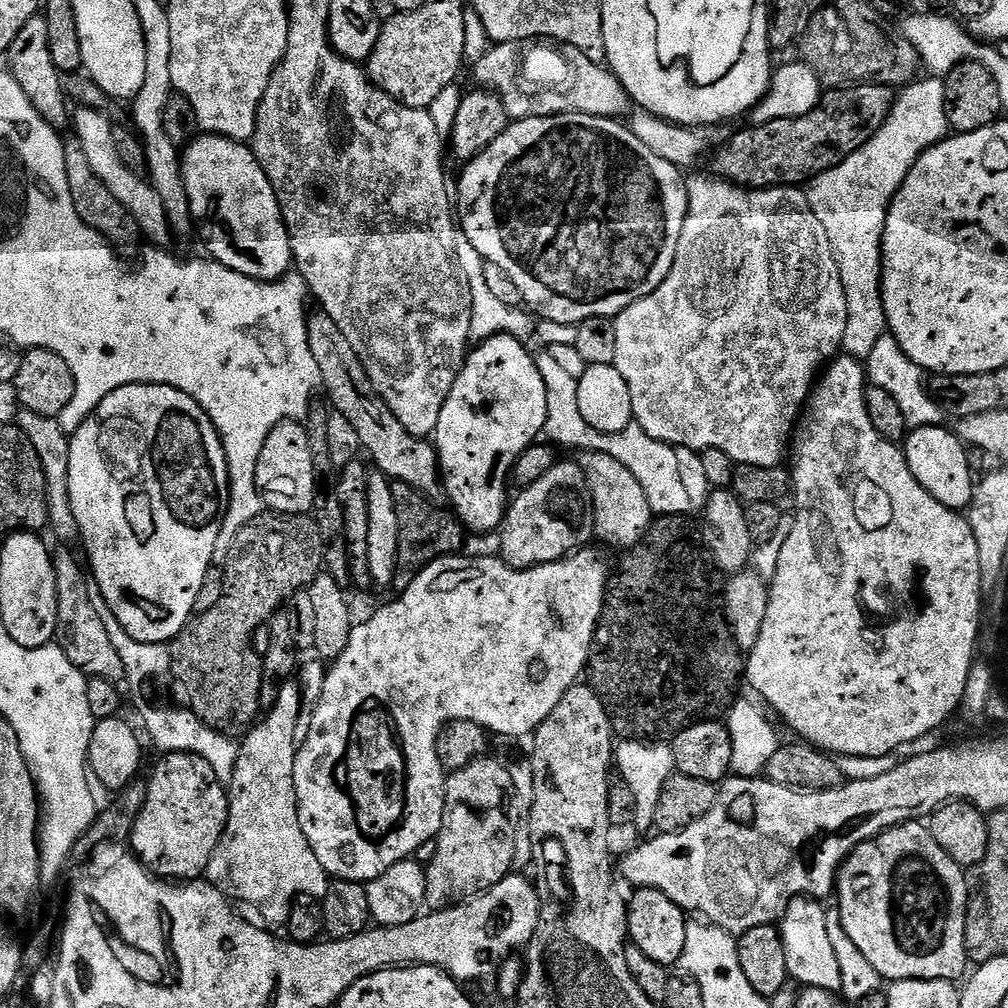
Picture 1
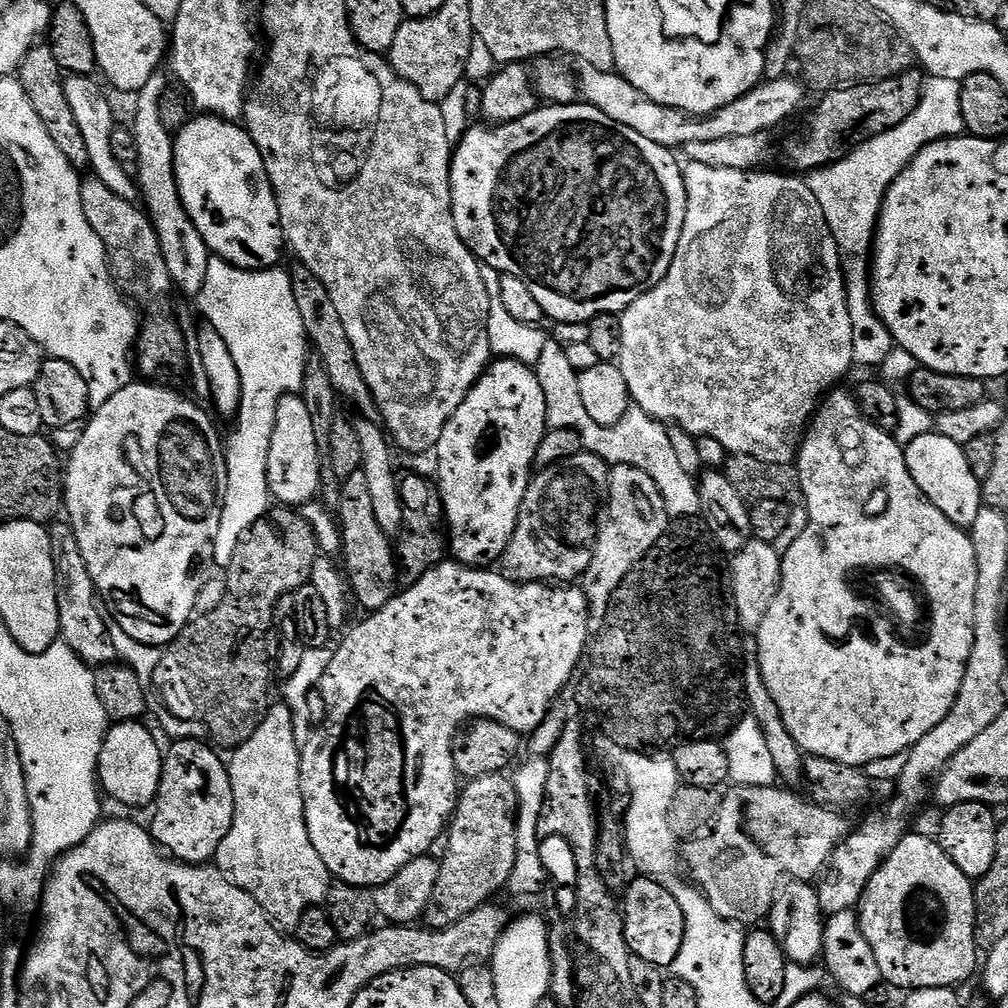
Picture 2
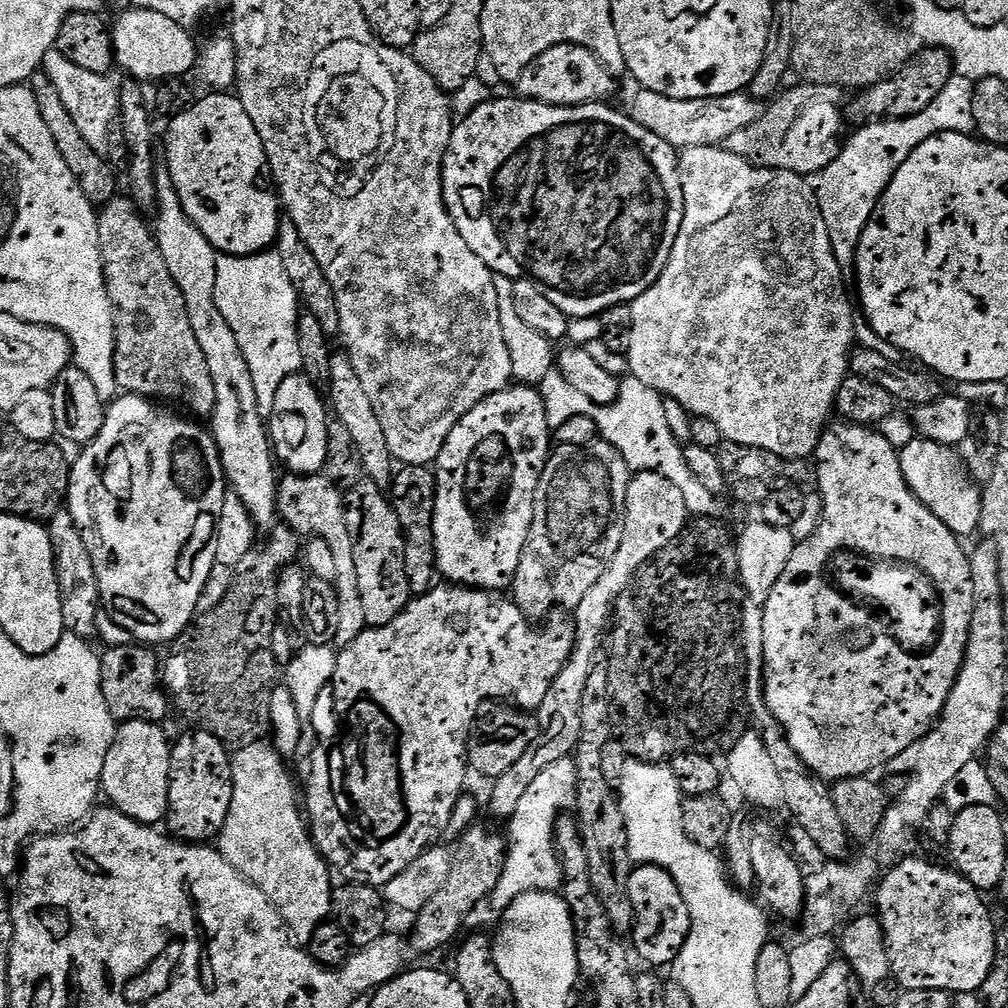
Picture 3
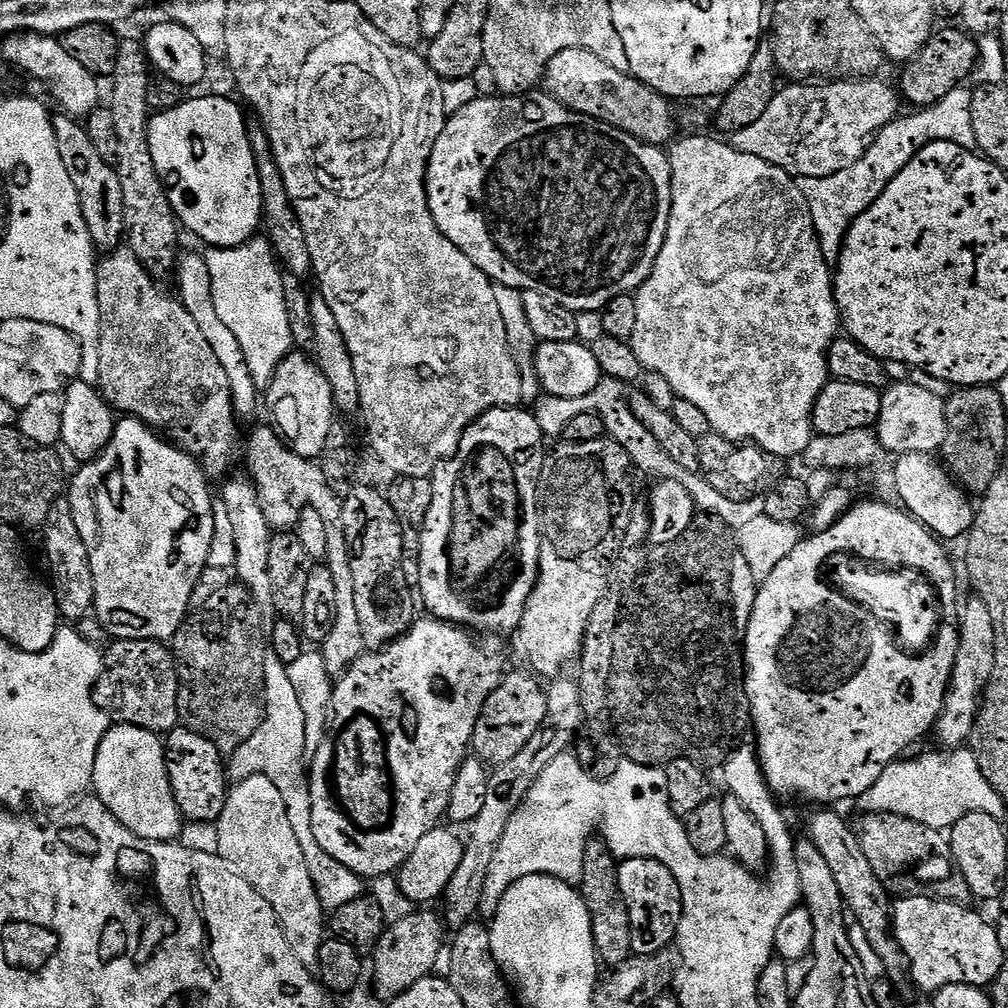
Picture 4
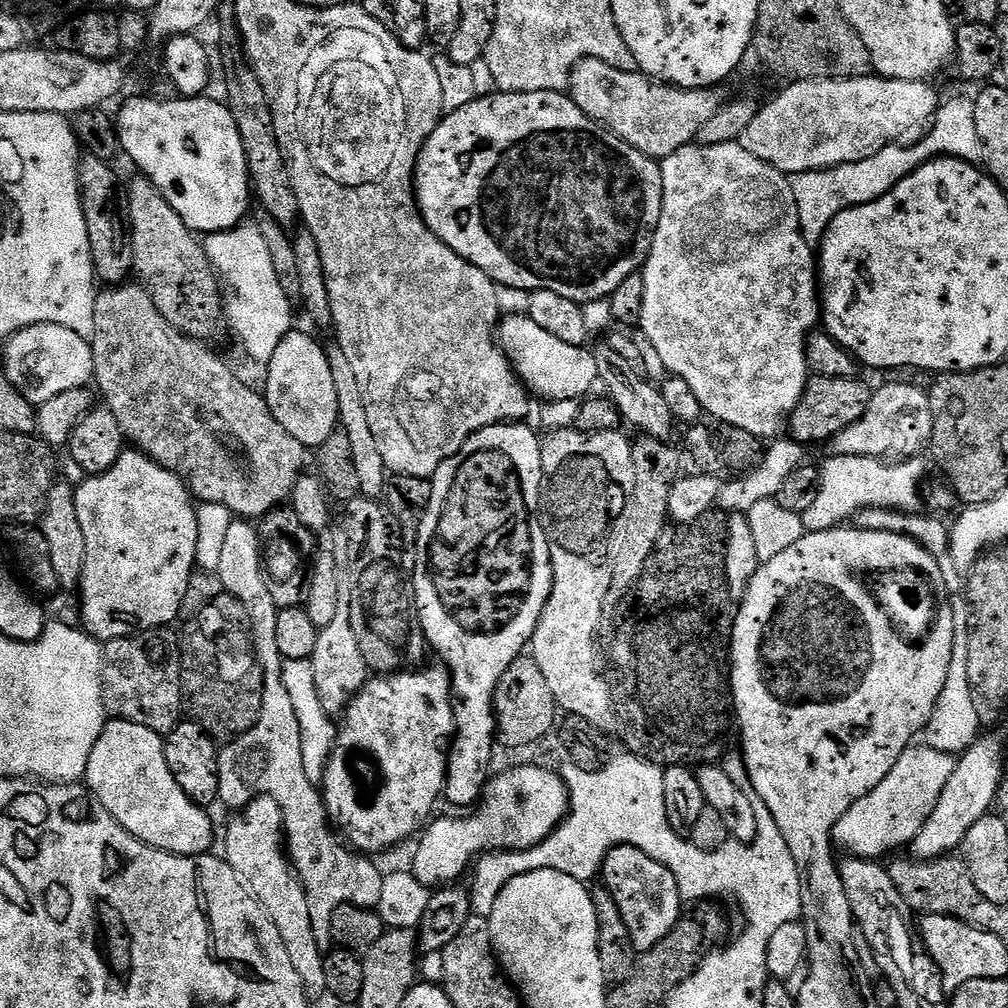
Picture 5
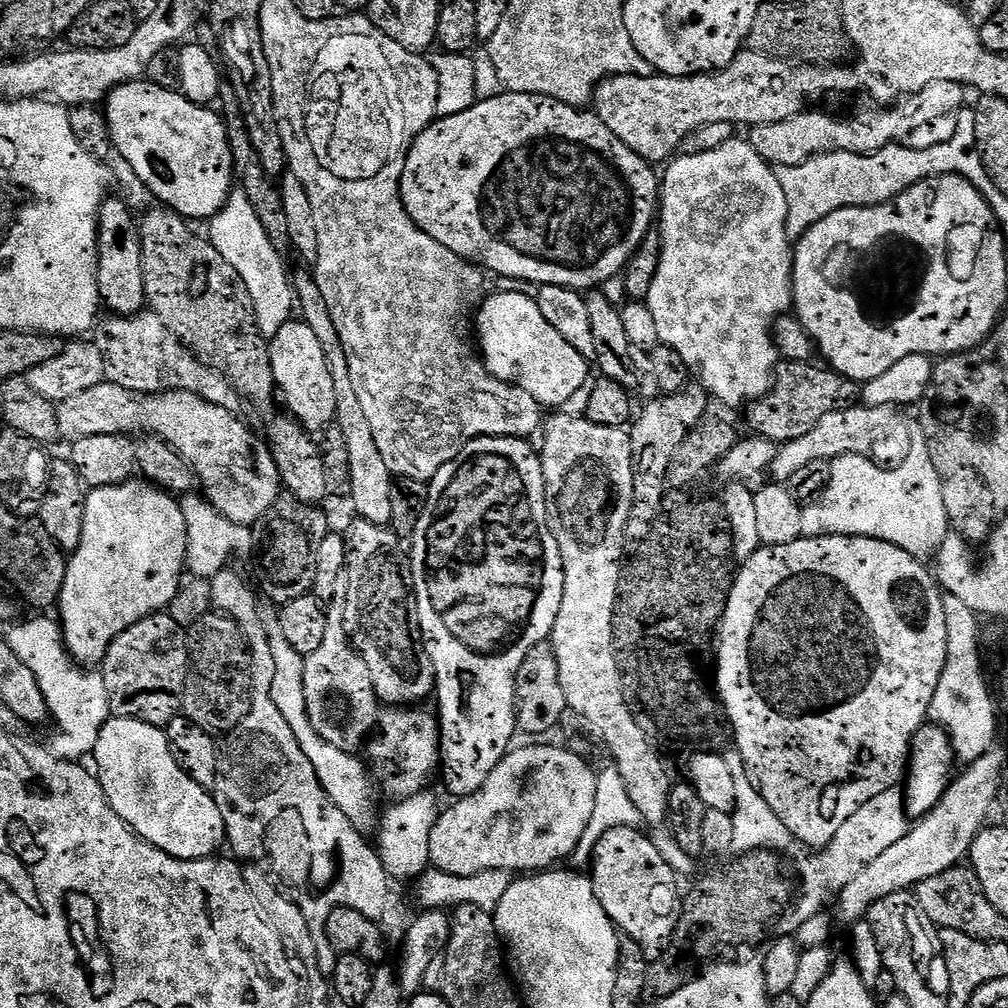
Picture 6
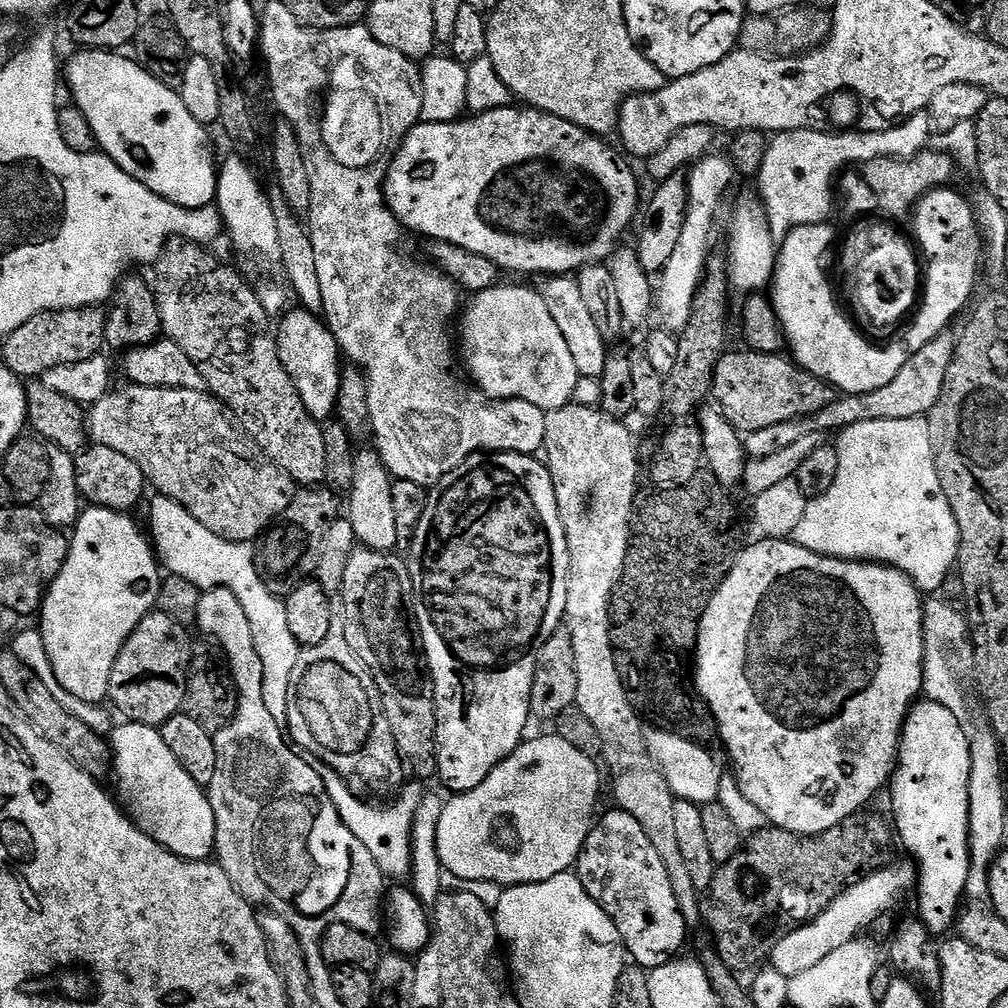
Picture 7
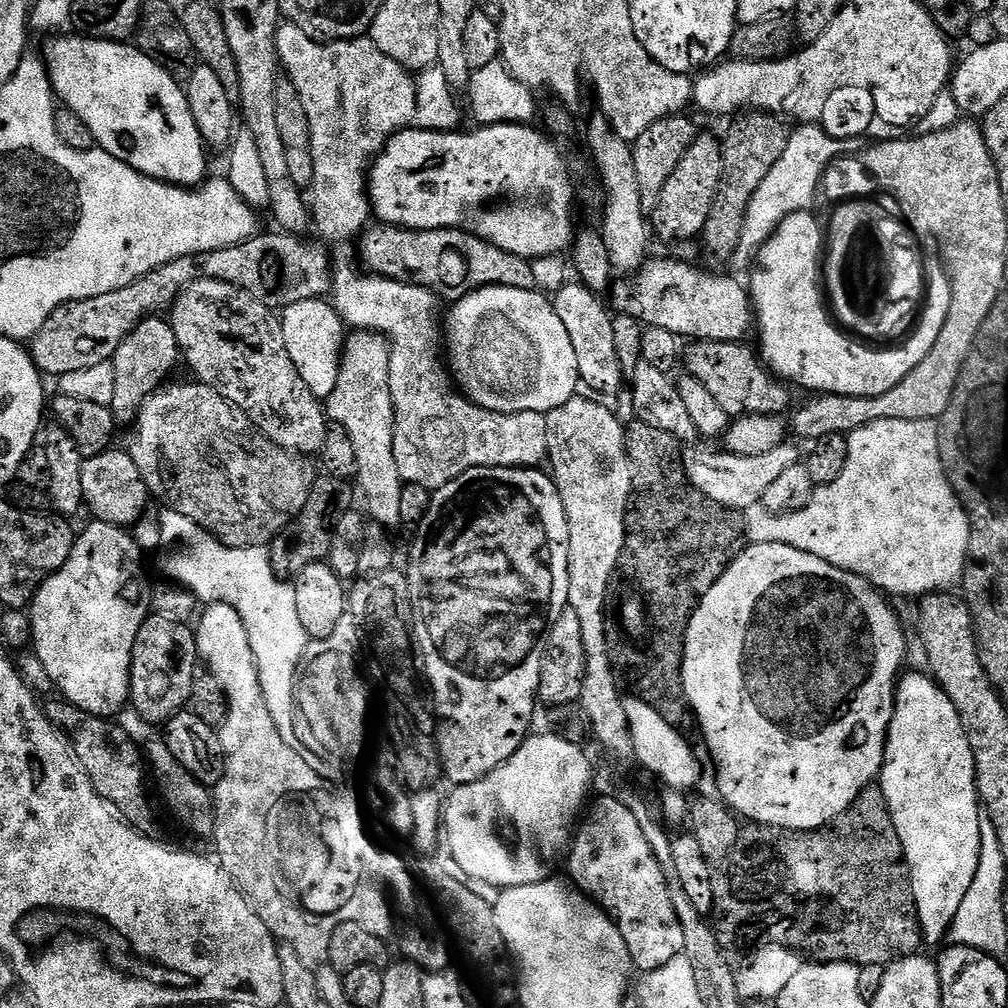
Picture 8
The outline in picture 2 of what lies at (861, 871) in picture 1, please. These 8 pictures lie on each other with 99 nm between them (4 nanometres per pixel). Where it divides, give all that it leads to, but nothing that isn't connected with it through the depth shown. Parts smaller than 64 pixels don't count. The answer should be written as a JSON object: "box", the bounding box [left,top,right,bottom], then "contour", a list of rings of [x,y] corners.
{"box":[858,834,977,990],"contour":[[[913,834],[901,838],[870,878],[858,905],[860,929],[874,950],[883,979],[898,990],[955,989],[956,984],[966,983],[975,972],[977,975],[975,892],[973,881],[950,862],[939,839]]]}

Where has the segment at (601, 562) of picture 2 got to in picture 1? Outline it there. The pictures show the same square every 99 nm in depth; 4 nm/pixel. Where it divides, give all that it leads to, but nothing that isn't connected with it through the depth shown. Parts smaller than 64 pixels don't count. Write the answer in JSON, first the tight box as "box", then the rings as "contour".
{"box":[578,451,654,548],"contour":[[[585,451],[580,458],[578,467],[588,479],[588,489],[592,495],[596,519],[595,539],[612,548],[635,548],[654,523],[652,507],[650,502],[646,502],[646,492],[642,486],[638,486],[638,478],[634,478],[634,474],[630,474],[630,470],[622,466],[618,458],[610,458],[610,454],[605,452]]]}

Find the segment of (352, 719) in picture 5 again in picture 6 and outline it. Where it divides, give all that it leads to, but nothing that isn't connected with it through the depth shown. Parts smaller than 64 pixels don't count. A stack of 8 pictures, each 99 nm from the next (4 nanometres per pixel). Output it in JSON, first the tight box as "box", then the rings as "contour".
{"box":[366,706,440,798],"contour":[[[392,706],[381,711],[378,716],[378,731],[367,741],[366,753],[367,763],[370,765],[371,775],[376,776],[378,783],[384,787],[384,792],[392,798],[403,798],[414,795],[425,787],[427,778],[431,772],[437,771],[440,763],[440,725],[437,717],[432,716],[420,706]]]}

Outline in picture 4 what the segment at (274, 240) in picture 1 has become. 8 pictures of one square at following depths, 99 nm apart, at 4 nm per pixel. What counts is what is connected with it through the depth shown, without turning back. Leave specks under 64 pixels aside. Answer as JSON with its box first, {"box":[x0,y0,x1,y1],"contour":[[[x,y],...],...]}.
{"box":[148,97,264,248],"contour":[[[226,97],[188,98],[176,108],[157,111],[148,122],[150,154],[168,190],[168,200],[176,212],[177,221],[185,229],[188,227],[198,239],[205,240],[205,245],[217,248],[247,244],[257,235],[264,214],[262,186],[258,182],[254,150],[250,150],[249,121],[244,120],[245,109],[234,101]]]}

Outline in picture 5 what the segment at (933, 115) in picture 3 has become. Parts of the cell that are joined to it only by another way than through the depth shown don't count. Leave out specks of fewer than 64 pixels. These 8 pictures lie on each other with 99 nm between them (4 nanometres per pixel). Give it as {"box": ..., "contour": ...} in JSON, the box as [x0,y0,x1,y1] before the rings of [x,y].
{"box":[791,100,982,245],"contour":[[[948,100],[940,105],[940,111],[934,117],[934,123],[919,137],[917,144],[903,148],[903,143],[888,144],[878,154],[862,162],[850,162],[837,168],[827,168],[821,172],[803,172],[791,177],[794,190],[794,202],[798,202],[800,229],[806,242],[819,245],[833,218],[842,210],[859,204],[869,204],[886,194],[902,178],[918,170],[927,160],[937,156],[956,156],[968,164],[979,165],[982,146],[978,142],[978,129],[974,126],[974,106],[972,100]]]}

